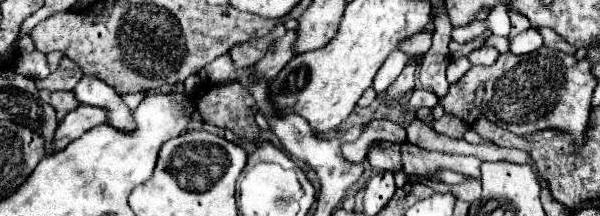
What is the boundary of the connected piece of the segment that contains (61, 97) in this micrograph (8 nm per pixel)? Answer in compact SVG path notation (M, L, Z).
M41 89L39 91L41 99L49 105L55 107L57 111L57 121L61 121L67 113L71 113L73 109L79 107L79 101L75 99L73 91L47 91L47 89Z

